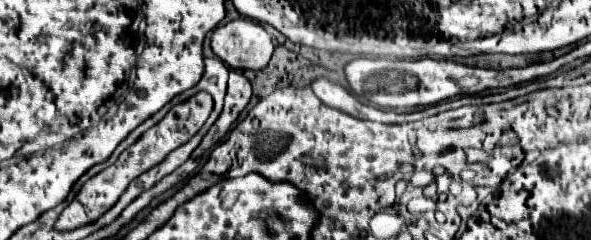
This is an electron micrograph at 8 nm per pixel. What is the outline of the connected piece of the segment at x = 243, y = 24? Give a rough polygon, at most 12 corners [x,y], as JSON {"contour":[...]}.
{"contour":[[243,18],[215,28],[211,48],[233,70],[265,68],[271,36]]}

